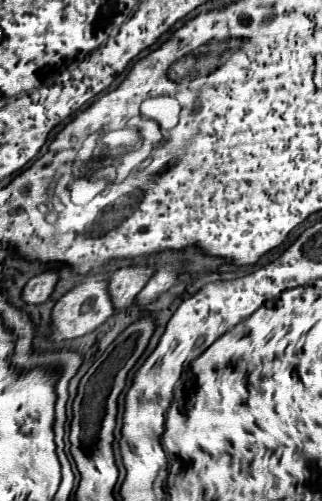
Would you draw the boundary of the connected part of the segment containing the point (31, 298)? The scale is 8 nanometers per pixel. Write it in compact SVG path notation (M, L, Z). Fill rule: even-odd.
M44 271L44 273L32 277L26 283L24 291L22 291L24 303L28 303L28 305L40 305L40 303L44 303L50 297L56 281L58 281L58 273L56 271Z

